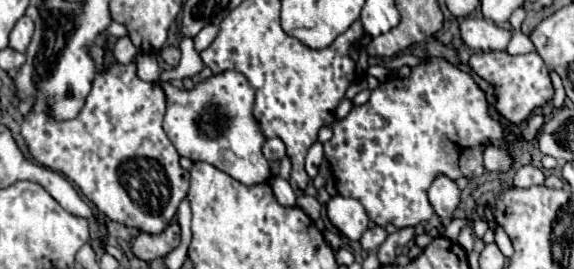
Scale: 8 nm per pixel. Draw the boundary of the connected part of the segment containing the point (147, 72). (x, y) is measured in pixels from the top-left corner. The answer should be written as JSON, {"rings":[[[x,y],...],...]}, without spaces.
{"rings":[[[138,53],[136,56],[137,76],[145,82],[157,82],[159,80],[159,66],[154,53]]]}

